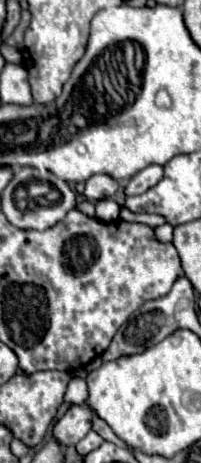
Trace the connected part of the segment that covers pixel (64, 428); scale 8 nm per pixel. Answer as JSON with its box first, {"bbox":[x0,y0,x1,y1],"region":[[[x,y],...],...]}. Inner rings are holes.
{"bbox":[52,405,92,445],"region":[[[72,405],[66,415],[54,425],[52,435],[54,439],[62,445],[76,445],[88,431],[90,431],[90,423],[92,423],[92,409],[88,409],[88,405],[80,407],[80,405]]]}

